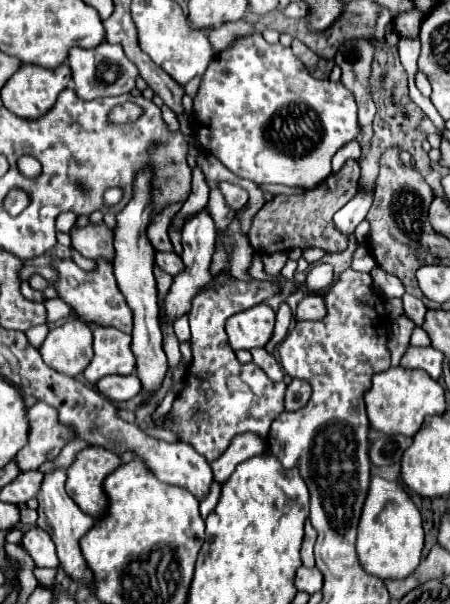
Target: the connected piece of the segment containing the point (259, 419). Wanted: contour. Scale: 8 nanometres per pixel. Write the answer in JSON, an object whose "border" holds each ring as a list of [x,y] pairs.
{"border":[[[230,278],[226,284],[216,284],[194,298],[194,306],[188,316],[192,328],[192,364],[184,376],[184,388],[176,396],[162,428],[176,432],[180,442],[194,446],[208,462],[224,454],[236,434],[254,432],[266,442],[272,420],[284,412],[282,394],[286,392],[286,384],[272,382],[254,362],[240,364],[224,330],[230,316],[276,296],[276,292],[276,282],[236,282]]]}

